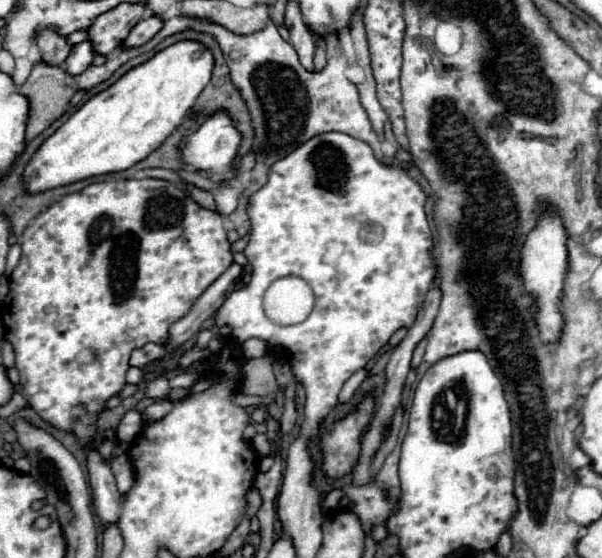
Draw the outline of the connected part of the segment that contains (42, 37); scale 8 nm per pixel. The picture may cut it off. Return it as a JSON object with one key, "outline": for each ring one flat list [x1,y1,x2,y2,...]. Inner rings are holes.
{"outline":[[45,29,37,35,37,47,41,51,41,61,47,61,47,65,63,65,71,51,67,39,53,29]]}

